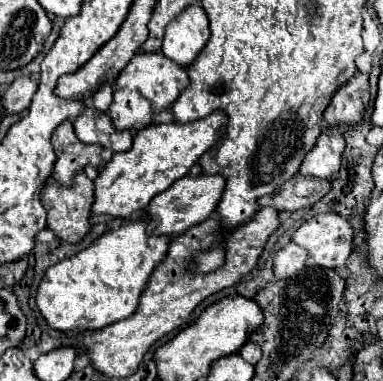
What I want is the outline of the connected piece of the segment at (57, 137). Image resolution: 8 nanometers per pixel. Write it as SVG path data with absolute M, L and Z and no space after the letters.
M65 121L61 123L51 137L51 145L55 149L55 165L53 165L53 177L57 181L71 183L73 175L81 169L85 169L87 165L95 165L99 167L99 159L101 159L101 145L87 145L81 143L75 135L73 129L73 121Z

